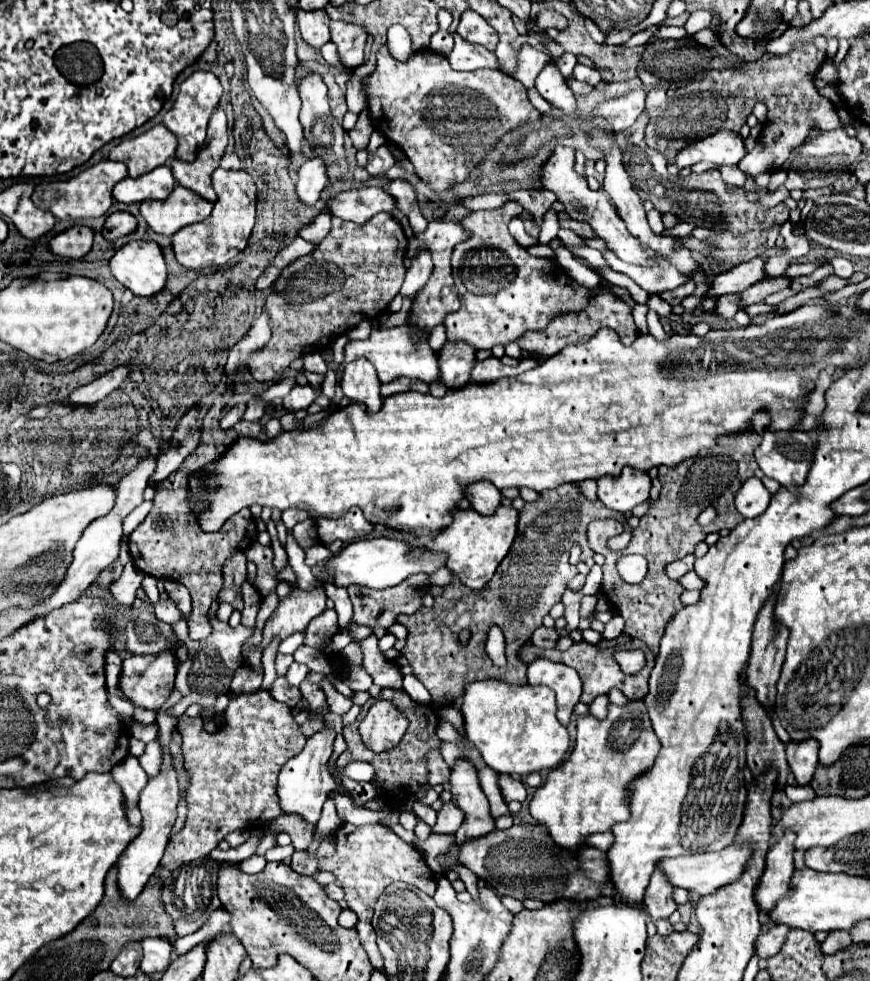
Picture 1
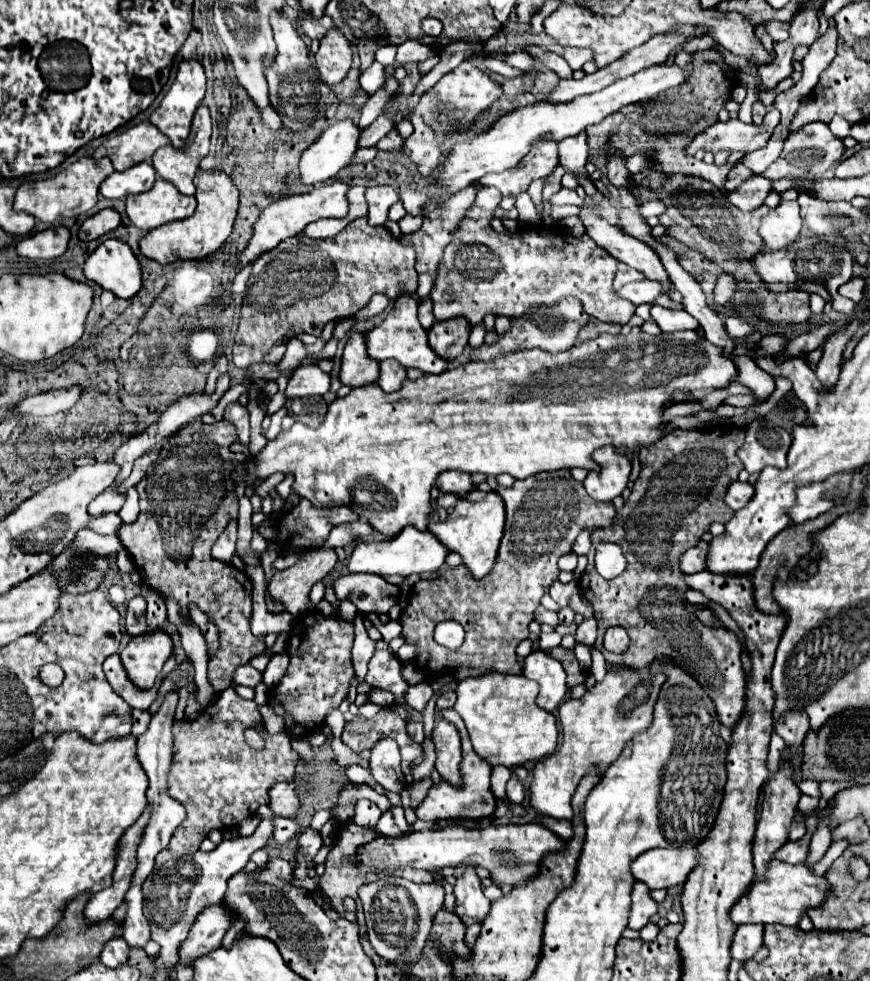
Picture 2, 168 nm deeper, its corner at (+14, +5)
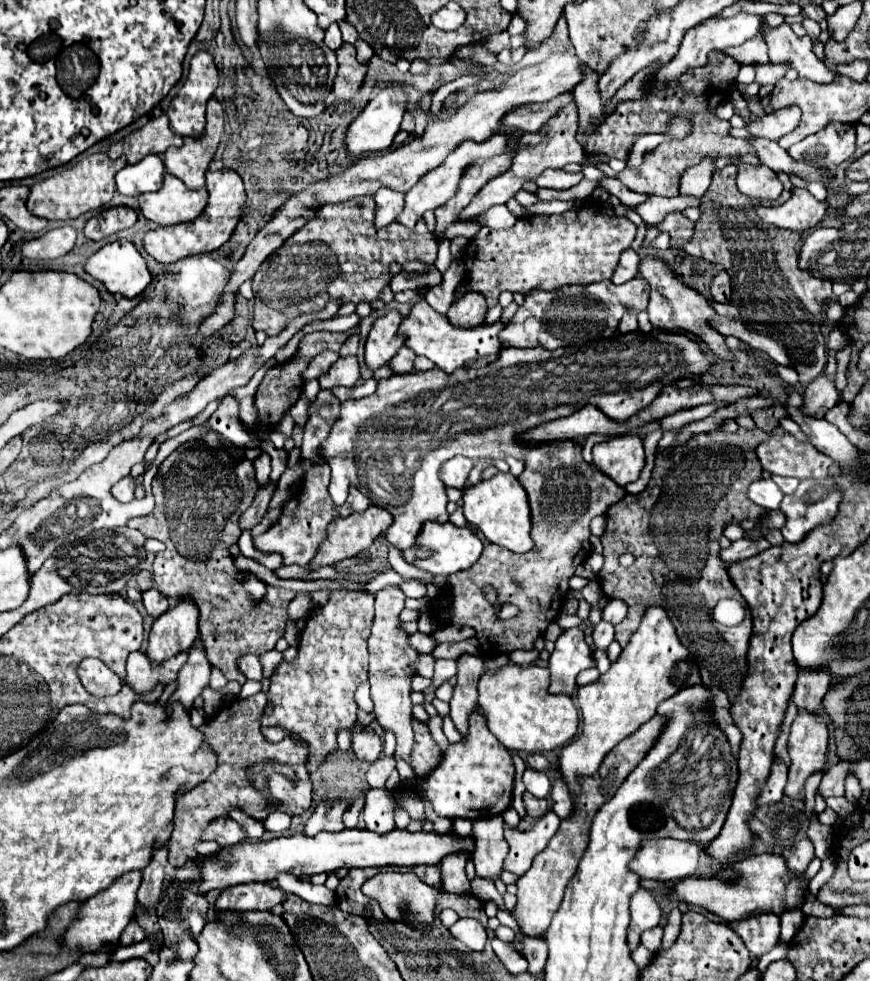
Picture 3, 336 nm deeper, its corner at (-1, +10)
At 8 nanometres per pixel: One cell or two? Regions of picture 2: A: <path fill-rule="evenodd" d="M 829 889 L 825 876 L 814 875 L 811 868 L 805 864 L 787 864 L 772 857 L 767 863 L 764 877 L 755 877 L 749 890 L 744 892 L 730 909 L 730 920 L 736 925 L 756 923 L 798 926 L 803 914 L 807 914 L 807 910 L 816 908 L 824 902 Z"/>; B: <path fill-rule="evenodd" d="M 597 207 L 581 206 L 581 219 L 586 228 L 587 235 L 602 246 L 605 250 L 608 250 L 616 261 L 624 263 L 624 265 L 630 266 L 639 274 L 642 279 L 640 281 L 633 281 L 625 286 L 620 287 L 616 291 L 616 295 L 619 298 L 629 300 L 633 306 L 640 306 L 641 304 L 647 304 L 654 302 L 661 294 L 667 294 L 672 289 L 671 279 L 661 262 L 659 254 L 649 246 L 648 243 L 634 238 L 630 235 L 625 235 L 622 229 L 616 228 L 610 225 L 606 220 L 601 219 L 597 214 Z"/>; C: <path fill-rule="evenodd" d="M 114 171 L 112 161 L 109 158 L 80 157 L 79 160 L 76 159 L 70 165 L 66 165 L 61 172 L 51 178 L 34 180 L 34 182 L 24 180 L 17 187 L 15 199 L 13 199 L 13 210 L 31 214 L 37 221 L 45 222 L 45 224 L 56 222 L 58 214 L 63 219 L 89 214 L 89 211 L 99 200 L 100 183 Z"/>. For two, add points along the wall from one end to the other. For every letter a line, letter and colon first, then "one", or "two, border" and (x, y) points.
A: one
B: two, border (642, 278), (657, 280), (660, 283), (662, 293)
C: one

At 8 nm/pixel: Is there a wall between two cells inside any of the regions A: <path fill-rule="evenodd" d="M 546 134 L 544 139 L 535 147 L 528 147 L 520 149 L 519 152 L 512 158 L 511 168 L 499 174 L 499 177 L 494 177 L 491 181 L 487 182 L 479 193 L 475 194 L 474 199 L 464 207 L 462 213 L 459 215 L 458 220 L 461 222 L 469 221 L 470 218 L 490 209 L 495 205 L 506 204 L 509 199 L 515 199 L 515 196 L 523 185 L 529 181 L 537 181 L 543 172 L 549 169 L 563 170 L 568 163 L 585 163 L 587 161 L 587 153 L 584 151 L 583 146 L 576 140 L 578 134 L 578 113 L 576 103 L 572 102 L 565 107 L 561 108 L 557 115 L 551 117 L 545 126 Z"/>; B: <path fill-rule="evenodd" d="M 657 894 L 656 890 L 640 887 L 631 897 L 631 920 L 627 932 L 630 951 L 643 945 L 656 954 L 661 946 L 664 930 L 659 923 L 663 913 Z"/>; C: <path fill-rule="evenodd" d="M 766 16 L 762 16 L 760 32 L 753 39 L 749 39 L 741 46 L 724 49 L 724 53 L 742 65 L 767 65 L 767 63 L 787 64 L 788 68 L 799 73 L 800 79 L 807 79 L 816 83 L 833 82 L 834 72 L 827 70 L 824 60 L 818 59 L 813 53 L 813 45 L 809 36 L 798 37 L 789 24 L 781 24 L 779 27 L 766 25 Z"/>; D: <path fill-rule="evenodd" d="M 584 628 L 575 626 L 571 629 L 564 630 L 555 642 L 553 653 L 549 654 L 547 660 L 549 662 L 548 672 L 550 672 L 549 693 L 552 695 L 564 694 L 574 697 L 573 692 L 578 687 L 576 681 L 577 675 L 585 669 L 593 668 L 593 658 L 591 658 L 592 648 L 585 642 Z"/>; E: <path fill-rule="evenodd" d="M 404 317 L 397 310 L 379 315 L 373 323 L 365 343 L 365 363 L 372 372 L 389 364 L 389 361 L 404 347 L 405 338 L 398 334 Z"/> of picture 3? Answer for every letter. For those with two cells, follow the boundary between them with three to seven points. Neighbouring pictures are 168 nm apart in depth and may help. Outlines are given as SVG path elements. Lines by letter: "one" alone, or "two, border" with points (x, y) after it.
A: one
B: two, border (658, 926), (646, 929), (639, 936), (640, 944)
C: two, border (760, 32), (759, 35), (766, 44), (766, 53), (770, 61)
D: one
E: one

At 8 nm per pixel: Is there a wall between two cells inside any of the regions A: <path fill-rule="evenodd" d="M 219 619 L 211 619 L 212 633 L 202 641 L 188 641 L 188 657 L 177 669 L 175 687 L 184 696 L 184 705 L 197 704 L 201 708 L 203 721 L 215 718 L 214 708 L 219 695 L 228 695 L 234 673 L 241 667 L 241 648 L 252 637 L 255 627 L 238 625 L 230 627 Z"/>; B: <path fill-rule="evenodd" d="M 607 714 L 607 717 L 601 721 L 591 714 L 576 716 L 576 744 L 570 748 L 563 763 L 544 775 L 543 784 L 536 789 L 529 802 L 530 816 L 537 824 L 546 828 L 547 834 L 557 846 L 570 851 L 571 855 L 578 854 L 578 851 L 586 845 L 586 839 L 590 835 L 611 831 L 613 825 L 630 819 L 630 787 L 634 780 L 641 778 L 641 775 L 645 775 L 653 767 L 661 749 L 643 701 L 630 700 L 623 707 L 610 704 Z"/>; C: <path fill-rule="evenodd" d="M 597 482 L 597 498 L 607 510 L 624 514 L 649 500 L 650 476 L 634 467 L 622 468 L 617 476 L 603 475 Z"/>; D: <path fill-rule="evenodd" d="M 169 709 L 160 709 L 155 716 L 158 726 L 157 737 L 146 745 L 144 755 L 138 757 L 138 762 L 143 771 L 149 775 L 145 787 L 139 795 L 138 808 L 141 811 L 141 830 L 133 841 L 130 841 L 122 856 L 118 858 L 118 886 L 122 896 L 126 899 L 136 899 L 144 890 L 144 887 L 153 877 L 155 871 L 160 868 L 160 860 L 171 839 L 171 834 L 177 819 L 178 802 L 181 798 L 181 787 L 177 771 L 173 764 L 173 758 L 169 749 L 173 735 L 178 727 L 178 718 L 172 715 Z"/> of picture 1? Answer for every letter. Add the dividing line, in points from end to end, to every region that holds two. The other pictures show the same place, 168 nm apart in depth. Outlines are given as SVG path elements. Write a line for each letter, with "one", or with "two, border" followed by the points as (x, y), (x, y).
A: one
B: one
C: one
D: two, border (154, 741), (161, 748), (162, 760), (158, 765), (158, 771), (154, 775), (149, 776)

